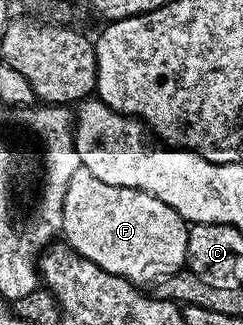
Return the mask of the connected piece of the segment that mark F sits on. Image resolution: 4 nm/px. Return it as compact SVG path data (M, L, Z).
M80 166L68 184L63 212L61 233L65 243L107 273L126 278L137 286L144 286L147 280L155 281L159 272L164 274L179 272L185 267L188 258L186 242L190 225L187 220L180 217L178 210L166 206L162 198L154 198L154 194L146 194L142 190L133 188L110 186L96 178L88 168Z

